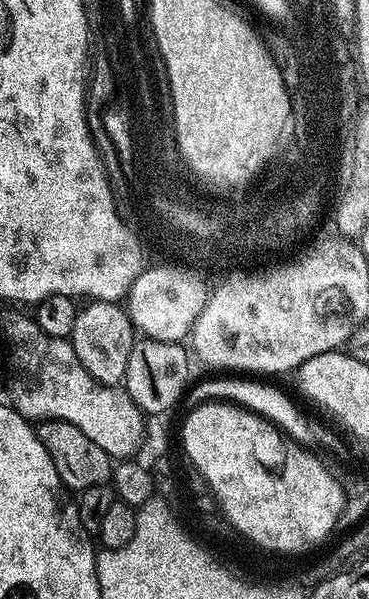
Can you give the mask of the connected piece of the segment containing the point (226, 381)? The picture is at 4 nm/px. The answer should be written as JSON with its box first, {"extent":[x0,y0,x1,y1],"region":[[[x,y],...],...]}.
{"extent":[182,376,350,460],"region":[[[214,376],[212,380],[200,382],[196,386],[191,385],[183,397],[182,404],[183,407],[186,406],[185,409],[187,411],[192,411],[208,401],[233,402],[235,405],[242,406],[261,415],[262,418],[268,419],[277,426],[278,429],[282,430],[291,441],[308,448],[318,448],[314,446],[326,448],[330,450],[337,459],[342,460],[344,453],[350,449],[347,441],[345,443],[331,427],[326,430],[308,428],[308,426],[306,426],[306,420],[304,420],[306,412],[301,407],[280,406],[283,404],[284,400],[279,390],[270,386],[265,387],[260,382],[263,381],[248,376]]]}

